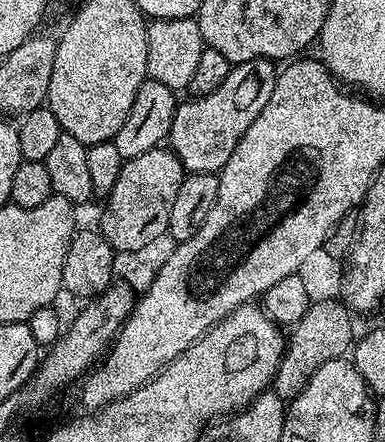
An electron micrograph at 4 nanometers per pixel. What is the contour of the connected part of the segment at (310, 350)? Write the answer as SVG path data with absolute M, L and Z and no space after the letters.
M342 300L312 301L308 310L305 311L305 315L290 326L283 358L277 367L273 382L274 393L283 402L290 403L294 397L301 395L301 391L305 391L305 383L309 383L309 379L313 379L317 367L329 363L329 359L348 356L357 337L351 317L353 318L352 310L348 309Z

